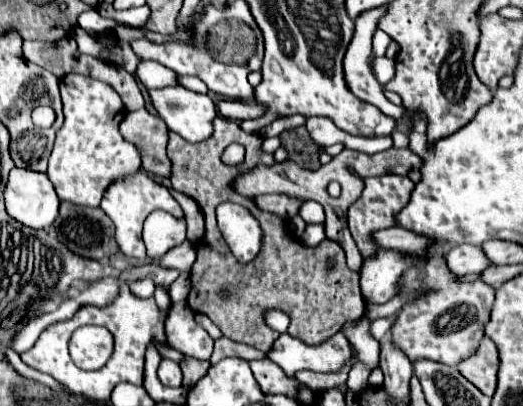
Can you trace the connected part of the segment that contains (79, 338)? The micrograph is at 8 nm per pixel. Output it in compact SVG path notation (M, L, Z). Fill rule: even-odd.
M79 327L71 337L69 353L79 369L97 371L113 355L113 335L105 327Z

